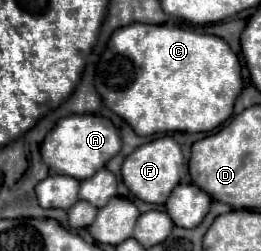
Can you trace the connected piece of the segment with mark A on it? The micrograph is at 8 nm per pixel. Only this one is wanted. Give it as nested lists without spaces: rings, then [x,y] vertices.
[[[73,114],[57,122],[57,126],[45,136],[41,144],[43,162],[53,174],[65,174],[75,180],[91,178],[95,170],[105,168],[105,164],[121,150],[121,138],[111,120],[97,114]]]

